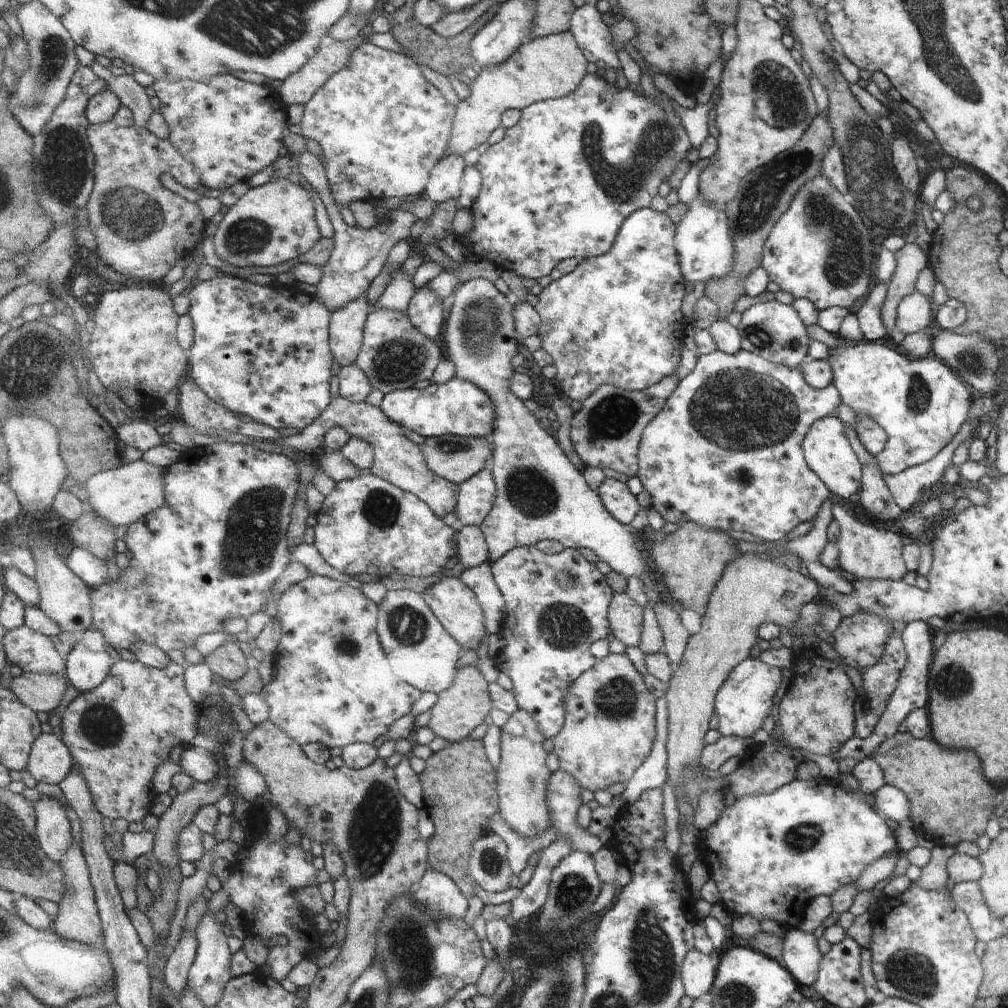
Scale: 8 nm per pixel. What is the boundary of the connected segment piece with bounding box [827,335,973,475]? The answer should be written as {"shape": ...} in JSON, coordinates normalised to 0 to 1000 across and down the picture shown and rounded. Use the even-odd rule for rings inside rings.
{"shape":[[[826,333],[829,342],[821,345],[824,364],[824,381],[830,386],[833,397],[847,410],[854,410],[868,418],[879,431],[874,448],[867,451],[874,470],[887,471],[904,462],[924,456],[939,439],[945,438],[946,431],[959,415],[959,407],[965,398],[965,389],[959,385],[945,368],[924,351],[901,357],[884,345],[858,337],[838,338]]]}

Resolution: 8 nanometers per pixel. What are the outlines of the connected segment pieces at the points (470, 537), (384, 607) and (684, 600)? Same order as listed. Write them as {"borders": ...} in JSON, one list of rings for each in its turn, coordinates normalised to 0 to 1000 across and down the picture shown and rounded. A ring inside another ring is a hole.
{"borders":[[[[476,521],[454,523],[454,552],[462,563],[474,563],[486,557],[484,538]]],[[[403,584],[385,585],[376,603],[374,629],[390,667],[420,687],[435,689],[449,681],[456,666],[453,657],[460,643],[438,619],[421,590]]],[[[676,519],[658,538],[648,539],[645,553],[656,567],[663,586],[661,592],[665,592],[665,596],[669,596],[673,602],[678,600],[681,604],[688,604],[696,610],[706,585],[719,565],[719,560],[735,551],[725,543],[726,538],[727,535],[719,530],[710,530],[708,526],[688,519]]]]}

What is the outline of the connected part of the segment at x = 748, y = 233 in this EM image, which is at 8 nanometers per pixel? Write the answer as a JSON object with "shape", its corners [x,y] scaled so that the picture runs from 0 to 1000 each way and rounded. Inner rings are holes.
{"shape":[[[813,110],[793,139],[783,148],[777,150],[773,155],[767,157],[759,165],[751,166],[743,170],[733,181],[729,194],[720,202],[721,224],[724,230],[725,242],[727,244],[727,260],[723,270],[716,275],[700,278],[698,282],[698,293],[703,295],[711,303],[711,316],[719,316],[727,309],[729,299],[738,292],[738,276],[748,267],[754,264],[754,252],[763,229],[767,226],[769,219],[781,208],[788,192],[806,177],[815,170],[815,157],[823,146],[828,145],[825,129],[820,119],[818,110]]]}

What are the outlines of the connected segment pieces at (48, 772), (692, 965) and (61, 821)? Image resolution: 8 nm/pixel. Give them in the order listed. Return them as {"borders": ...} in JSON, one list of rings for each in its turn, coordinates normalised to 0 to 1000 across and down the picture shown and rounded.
{"borders":[[[[54,726],[43,727],[29,751],[28,765],[39,776],[60,778],[70,766],[73,750]]],[[[686,942],[677,958],[681,986],[688,991],[700,988],[705,980],[711,957],[711,944],[698,946],[692,942]]],[[[41,789],[34,797],[38,812],[38,828],[43,843],[55,855],[64,854],[65,847],[73,838],[70,815],[63,800],[53,791]]]]}

